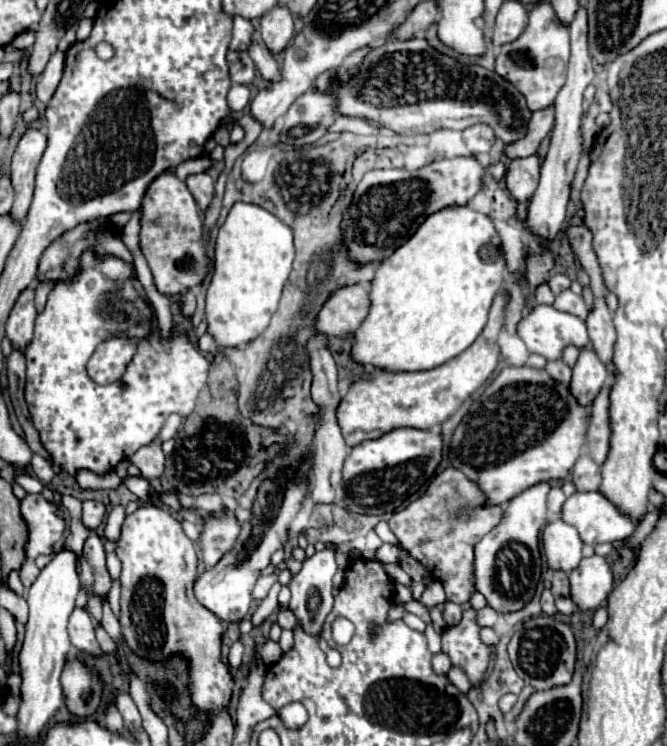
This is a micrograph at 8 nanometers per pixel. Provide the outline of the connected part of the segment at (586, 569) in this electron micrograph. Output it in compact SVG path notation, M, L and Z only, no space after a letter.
M591 556L581 560L581 568L569 572L571 598L581 610L593 610L601 606L613 590L611 566L605 556Z

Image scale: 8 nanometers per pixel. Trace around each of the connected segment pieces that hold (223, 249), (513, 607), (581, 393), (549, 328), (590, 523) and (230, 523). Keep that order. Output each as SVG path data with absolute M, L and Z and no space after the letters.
M237 202L231 208L225 224L219 228L219 236L215 242L215 268L205 298L207 334L215 338L217 346L237 348L241 344L249 344L269 326L271 316L277 312L281 290L289 278L293 256L295 256L295 248L293 248L291 228L285 226L279 218L275 218L271 212L263 210L257 204Z
M541 482L509 500L503 510L501 524L475 546L475 590L481 592L487 604L501 614L521 610L535 594L537 580L541 576L539 530L547 522L547 492L549 484Z
M583 348L579 352L579 360L573 368L571 394L583 404L591 404L599 390L607 384L609 372L607 366L599 360L599 356L591 348Z
M535 306L521 322L517 328L517 334L521 336L521 340L527 344L529 352L537 352L541 356L545 356L547 360L557 360L561 358L561 350L567 344L575 344L579 348L589 344L589 336L587 336L587 328L585 322L573 314L555 310L553 306Z
M575 492L573 496L567 498L565 506L563 506L563 512L561 512L561 518L575 526L581 534L581 540L585 544L599 544L599 542L613 542L613 540L623 540L627 536L631 536L639 522L635 522L631 516L623 514L611 500L607 500L601 492Z
M211 516L201 534L201 546L203 546L203 562L205 566L215 566L231 546L235 546L239 536L239 522L235 516Z

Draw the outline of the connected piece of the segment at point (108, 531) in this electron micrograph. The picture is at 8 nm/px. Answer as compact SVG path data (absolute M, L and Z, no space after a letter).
M115 506L109 516L107 516L107 522L105 522L105 530L103 530L103 538L105 540L117 540L119 534L121 534L121 524L125 520L125 508L123 506Z

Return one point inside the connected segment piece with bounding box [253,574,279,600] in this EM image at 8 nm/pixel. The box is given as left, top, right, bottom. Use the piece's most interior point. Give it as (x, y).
(264, 584)

